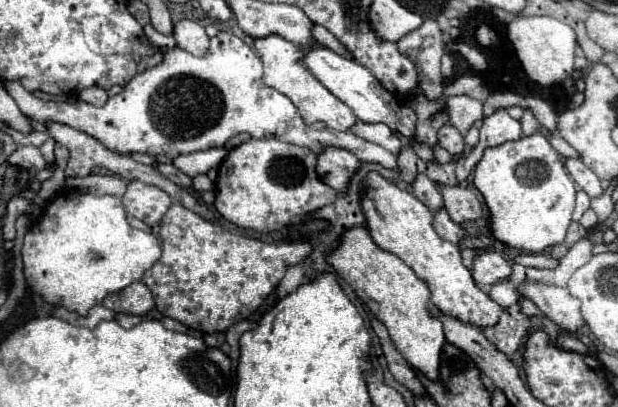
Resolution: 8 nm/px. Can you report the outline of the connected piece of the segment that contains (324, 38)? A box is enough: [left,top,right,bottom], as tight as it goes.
[313,25,353,59]

